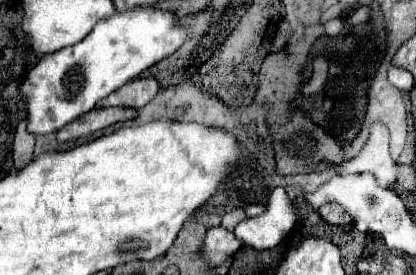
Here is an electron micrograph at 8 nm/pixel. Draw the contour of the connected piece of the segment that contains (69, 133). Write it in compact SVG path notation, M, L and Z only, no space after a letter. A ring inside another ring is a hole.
M110 107L110 109L94 109L86 115L82 115L80 119L72 121L70 125L66 125L64 129L58 131L58 141L66 143L66 141L74 141L80 137L88 137L100 129L106 129L114 123L120 121L130 121L136 117L134 109L126 109L126 107Z

